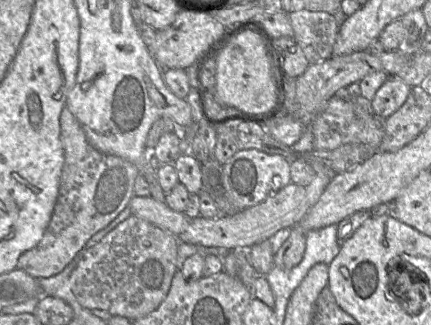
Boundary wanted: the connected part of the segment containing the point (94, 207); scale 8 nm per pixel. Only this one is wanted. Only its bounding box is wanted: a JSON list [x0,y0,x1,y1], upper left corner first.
[17,105,139,279]

